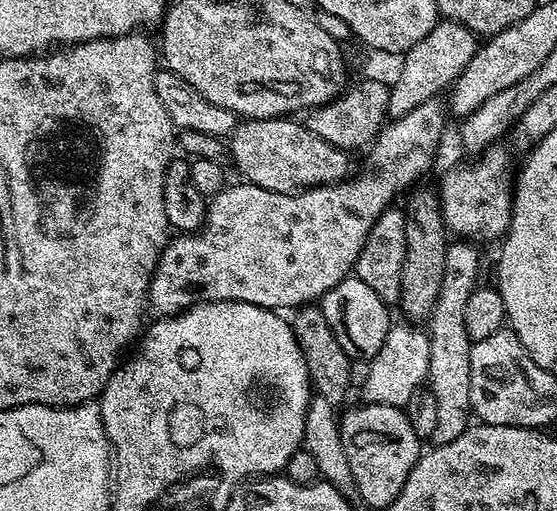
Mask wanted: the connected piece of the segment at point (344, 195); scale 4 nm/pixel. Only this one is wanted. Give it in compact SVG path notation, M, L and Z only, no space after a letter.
M434 99L427 103L419 103L419 107L407 111L407 115L392 118L377 134L376 141L368 146L369 166L362 173L354 172L351 179L336 181L334 185L315 185L312 189L303 189L296 193L280 193L279 191L267 191L263 187L248 183L240 183L241 185L226 184L224 189L220 189L215 196L208 198L205 219L201 228L196 231L182 232L180 235L174 236L166 245L157 261L157 270L153 272L153 278L149 284L148 308L152 312L154 309L157 315L172 315L184 313L191 306L202 305L205 301L242 301L274 311L286 311L285 309L293 311L302 305L316 302L327 291L331 291L331 287L335 287L335 283L339 283L354 272L359 259L359 251L363 251L363 243L367 243L367 235L371 231L371 227L375 227L375 219L379 219L379 215L383 215L383 211L396 202L393 200L401 192L402 196L406 191L414 188L420 182L417 180L432 167L433 156L437 153L437 144L440 143L441 136L445 133L445 117L447 118L446 102L441 99Z

